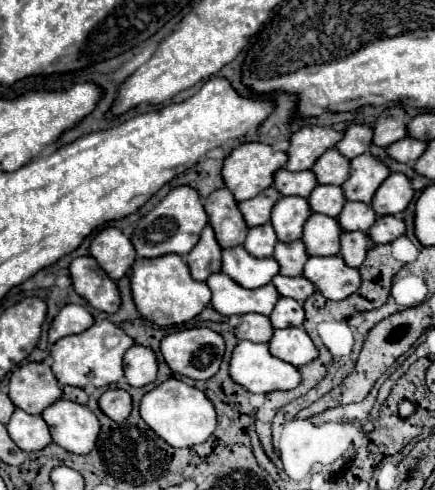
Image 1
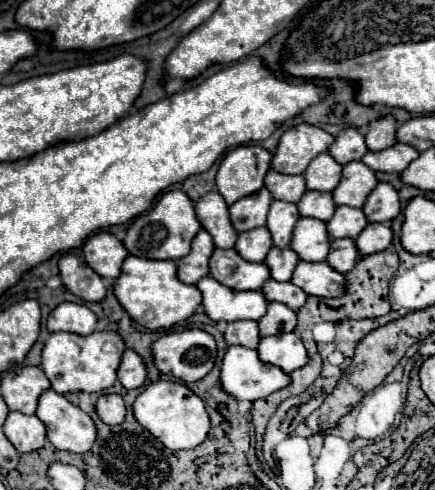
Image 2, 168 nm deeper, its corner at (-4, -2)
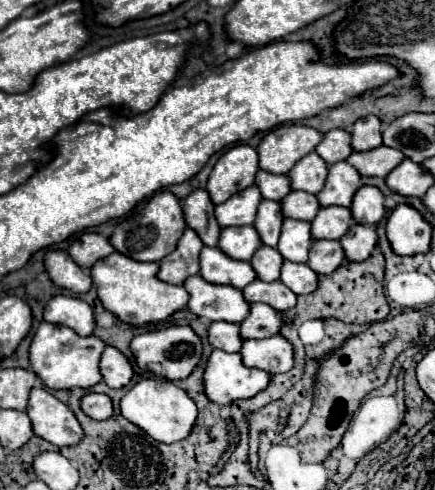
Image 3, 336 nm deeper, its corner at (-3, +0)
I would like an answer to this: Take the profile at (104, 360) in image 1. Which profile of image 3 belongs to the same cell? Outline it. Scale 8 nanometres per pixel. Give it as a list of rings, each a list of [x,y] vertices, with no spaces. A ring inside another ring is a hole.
[[[42,322],[40,328],[36,330],[32,346],[30,346],[30,364],[32,364],[32,370],[46,384],[46,388],[56,388],[56,390],[58,388],[72,390],[76,386],[92,388],[94,384],[102,382],[100,356],[102,356],[104,348],[106,348],[106,342],[102,342],[94,334],[78,336],[72,328]]]

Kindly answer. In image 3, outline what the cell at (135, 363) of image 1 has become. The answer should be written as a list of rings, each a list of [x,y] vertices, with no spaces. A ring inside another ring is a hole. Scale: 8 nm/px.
[[[106,346],[100,360],[100,372],[110,388],[124,388],[134,376],[130,360],[114,346]]]

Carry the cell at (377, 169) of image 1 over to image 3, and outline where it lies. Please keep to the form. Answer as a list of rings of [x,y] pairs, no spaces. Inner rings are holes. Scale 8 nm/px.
[[[344,162],[332,164],[328,170],[328,178],[324,188],[318,192],[318,202],[320,206],[350,206],[356,190],[362,184],[362,176],[358,170]]]

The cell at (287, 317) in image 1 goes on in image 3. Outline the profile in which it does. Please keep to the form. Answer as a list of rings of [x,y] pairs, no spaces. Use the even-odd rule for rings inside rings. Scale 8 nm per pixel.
[[[250,304],[250,316],[240,324],[242,338],[270,338],[280,334],[282,314],[268,304]]]

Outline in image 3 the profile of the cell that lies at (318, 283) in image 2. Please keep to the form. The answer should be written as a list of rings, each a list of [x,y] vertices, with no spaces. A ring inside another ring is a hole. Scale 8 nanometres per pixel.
[[[284,262],[280,280],[294,292],[294,294],[310,294],[318,288],[318,274],[308,264]]]

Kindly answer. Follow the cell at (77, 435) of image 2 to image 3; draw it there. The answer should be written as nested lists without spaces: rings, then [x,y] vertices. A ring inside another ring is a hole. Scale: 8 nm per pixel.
[[[34,386],[32,392],[30,392],[30,400],[28,400],[28,408],[26,408],[26,414],[30,416],[32,420],[32,428],[34,428],[34,434],[44,438],[46,442],[52,442],[56,446],[76,446],[84,432],[82,432],[82,426],[80,422],[76,420],[74,412],[64,404],[60,402],[58,398],[54,398],[46,388],[42,386]]]

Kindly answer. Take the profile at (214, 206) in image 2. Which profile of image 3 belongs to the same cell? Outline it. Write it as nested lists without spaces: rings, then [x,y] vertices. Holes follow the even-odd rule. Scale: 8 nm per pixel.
[[[194,190],[184,202],[184,216],[186,224],[196,230],[196,234],[202,238],[206,246],[218,246],[222,228],[218,226],[218,220],[214,216],[214,204],[206,190]]]

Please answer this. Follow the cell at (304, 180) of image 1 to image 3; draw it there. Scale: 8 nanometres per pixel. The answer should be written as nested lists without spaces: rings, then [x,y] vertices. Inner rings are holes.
[[[260,170],[256,174],[256,184],[262,192],[262,198],[276,200],[276,202],[280,202],[292,190],[288,176],[272,174],[272,172],[266,172],[266,170]]]

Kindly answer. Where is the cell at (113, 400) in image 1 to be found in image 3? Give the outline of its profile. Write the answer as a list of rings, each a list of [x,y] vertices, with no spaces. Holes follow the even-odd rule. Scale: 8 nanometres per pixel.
[[[86,394],[82,400],[82,410],[94,420],[108,420],[114,414],[112,400],[108,394]]]

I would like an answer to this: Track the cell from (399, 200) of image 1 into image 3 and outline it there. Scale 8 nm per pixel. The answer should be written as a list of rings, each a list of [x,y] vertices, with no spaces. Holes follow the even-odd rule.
[[[362,186],[352,200],[352,216],[358,224],[376,224],[384,218],[386,206],[384,206],[384,194],[376,186]]]

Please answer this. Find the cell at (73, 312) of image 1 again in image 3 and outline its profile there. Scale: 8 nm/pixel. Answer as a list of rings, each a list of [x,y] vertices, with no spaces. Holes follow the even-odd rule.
[[[54,296],[44,308],[44,322],[68,326],[80,336],[90,336],[96,328],[92,306],[70,296]]]

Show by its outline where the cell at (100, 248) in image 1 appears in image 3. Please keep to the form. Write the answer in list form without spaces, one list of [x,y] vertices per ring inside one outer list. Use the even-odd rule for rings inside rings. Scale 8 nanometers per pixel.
[[[84,232],[80,234],[68,248],[68,254],[74,258],[74,262],[80,268],[92,268],[98,260],[110,256],[114,252],[114,246],[108,238],[96,232]]]

